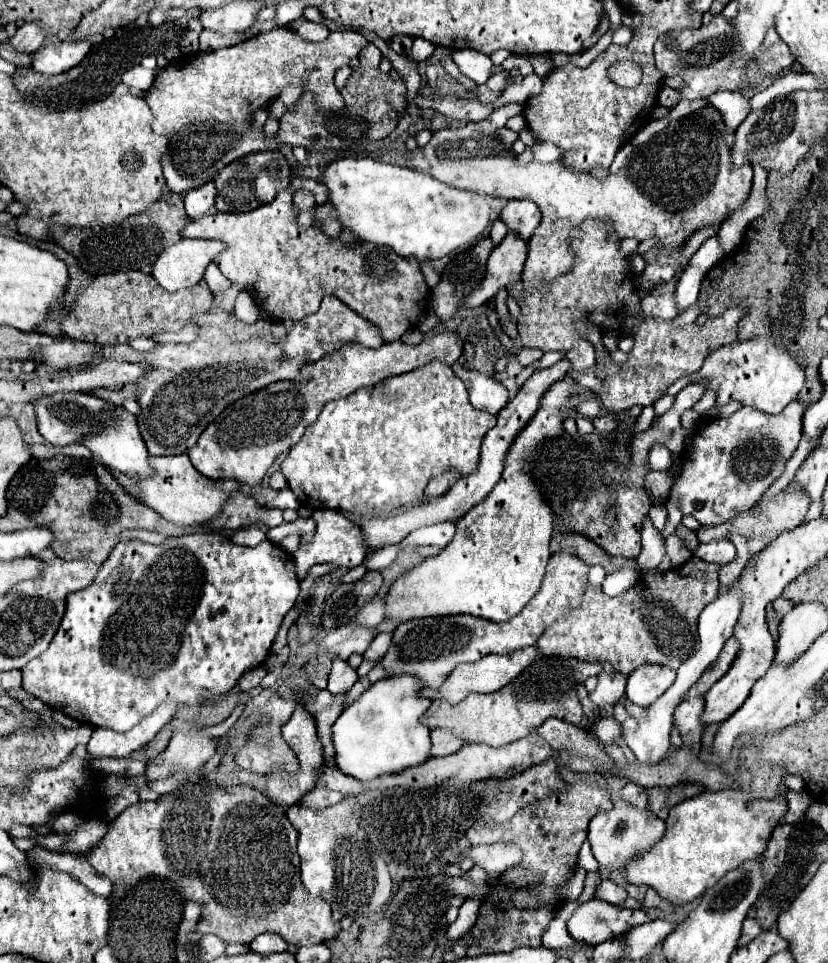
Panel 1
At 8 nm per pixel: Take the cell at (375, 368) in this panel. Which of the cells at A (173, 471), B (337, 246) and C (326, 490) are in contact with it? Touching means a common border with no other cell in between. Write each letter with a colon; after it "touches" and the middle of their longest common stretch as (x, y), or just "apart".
A: touches (211, 477)
B: touches (392, 341)
C: touches (356, 391)

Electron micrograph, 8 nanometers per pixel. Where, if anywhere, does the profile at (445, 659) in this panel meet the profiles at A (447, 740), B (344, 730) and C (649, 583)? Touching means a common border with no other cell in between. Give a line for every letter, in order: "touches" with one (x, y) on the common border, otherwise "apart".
A: apart
B: touches (383, 679)
C: touches (562, 613)

